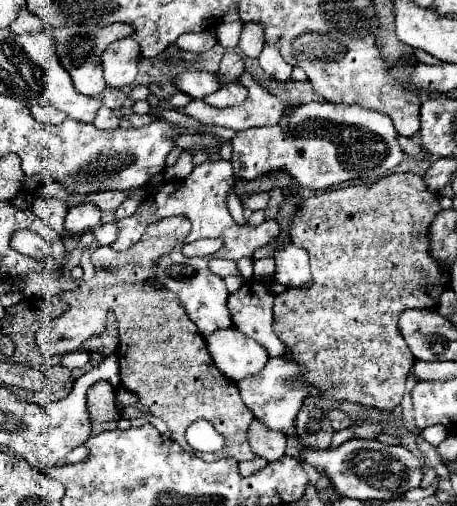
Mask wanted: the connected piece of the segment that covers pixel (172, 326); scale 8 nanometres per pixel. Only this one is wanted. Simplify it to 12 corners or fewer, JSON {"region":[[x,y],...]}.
{"region":[[184,216],[126,252],[100,246],[80,286],[116,314],[120,384],[170,438],[204,418],[256,458],[252,412],[180,302],[150,286]]}

